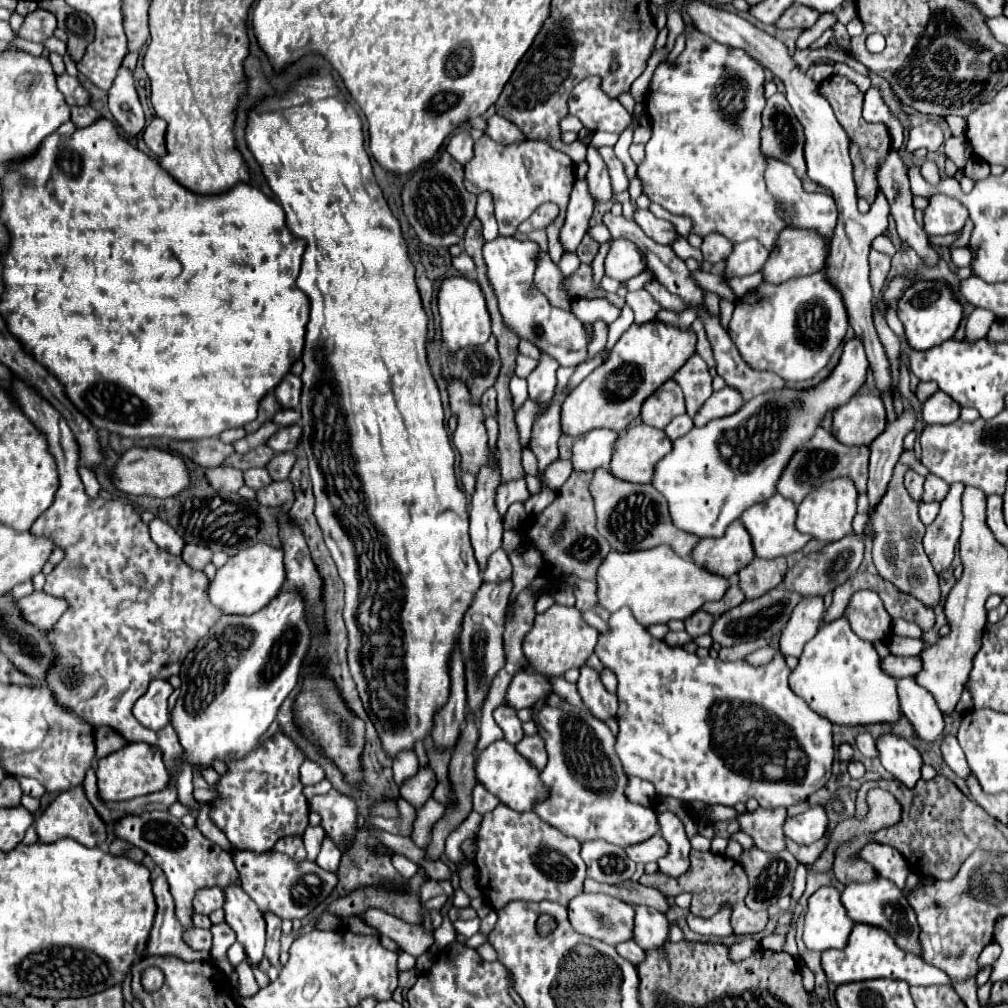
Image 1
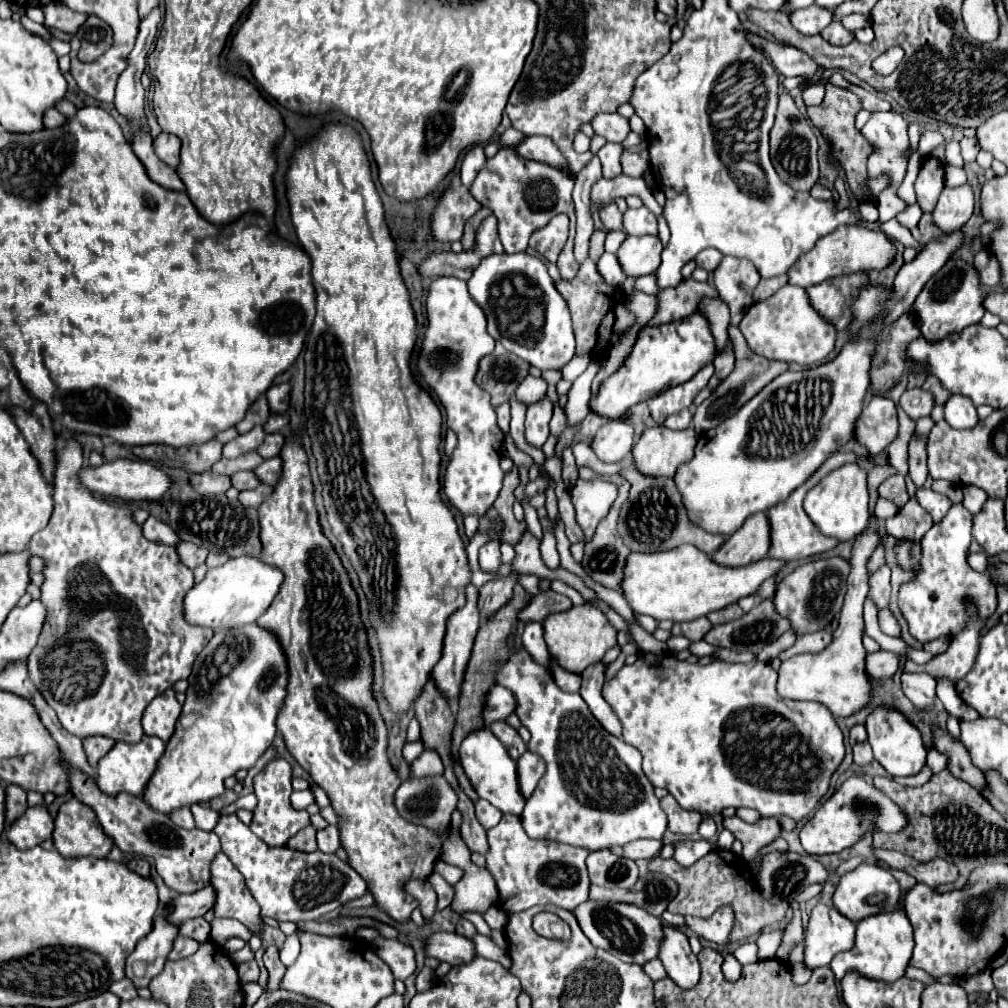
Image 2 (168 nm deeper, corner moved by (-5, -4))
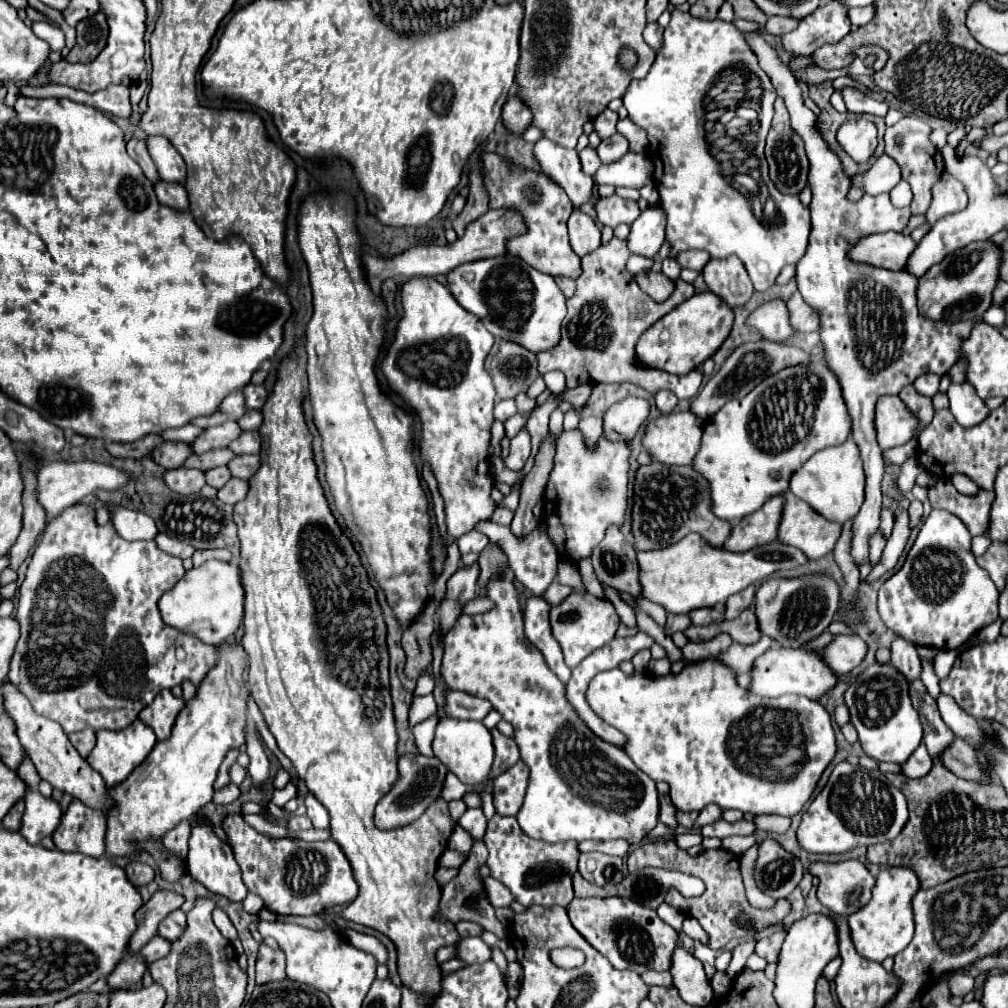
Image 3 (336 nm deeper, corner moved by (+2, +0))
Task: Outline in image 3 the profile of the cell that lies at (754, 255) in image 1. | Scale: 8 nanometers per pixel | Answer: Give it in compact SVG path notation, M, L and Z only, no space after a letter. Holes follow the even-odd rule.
M737 256L709 260L703 268L703 276L707 288L721 296L721 300L731 308L747 304L753 296L753 284Z

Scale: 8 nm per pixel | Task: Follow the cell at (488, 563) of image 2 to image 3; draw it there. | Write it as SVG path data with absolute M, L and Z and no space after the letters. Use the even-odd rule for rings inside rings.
M473 530L473 532L467 532L465 536L461 536L457 542L459 542L459 550L463 554L467 554L467 552L477 552L479 554L489 544L489 538L485 534Z

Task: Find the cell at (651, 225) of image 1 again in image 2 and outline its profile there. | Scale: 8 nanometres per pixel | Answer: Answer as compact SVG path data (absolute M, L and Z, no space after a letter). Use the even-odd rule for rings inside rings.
M628 208L622 214L624 220L624 232L630 236L642 236L642 234L658 234L656 230L656 216L648 212L648 208Z

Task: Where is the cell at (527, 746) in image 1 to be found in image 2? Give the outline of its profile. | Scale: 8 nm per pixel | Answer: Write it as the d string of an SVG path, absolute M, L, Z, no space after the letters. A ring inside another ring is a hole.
M526 752L526 754L516 762L516 768L518 768L520 792L524 792L524 798L528 800L528 796L532 796L538 780L540 780L542 774L546 772L546 770L544 770L544 760L542 760L538 754Z

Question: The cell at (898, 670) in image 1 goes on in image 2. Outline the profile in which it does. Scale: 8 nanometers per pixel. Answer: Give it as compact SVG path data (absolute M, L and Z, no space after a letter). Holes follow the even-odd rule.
M878 650L866 656L866 672L870 678L886 678L886 676L894 676L898 668L898 658L892 652L886 650Z

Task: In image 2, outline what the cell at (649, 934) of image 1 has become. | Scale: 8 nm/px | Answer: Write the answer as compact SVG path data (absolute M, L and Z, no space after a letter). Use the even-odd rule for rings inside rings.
M664 926L664 940L660 944L660 960L668 976L684 990L694 988L700 980L700 962L690 950L686 934L672 926Z

